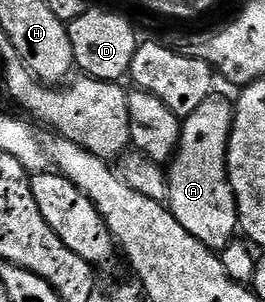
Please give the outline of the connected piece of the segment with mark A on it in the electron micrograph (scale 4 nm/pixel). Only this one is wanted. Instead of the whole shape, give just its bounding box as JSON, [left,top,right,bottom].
[166,95,237,251]

